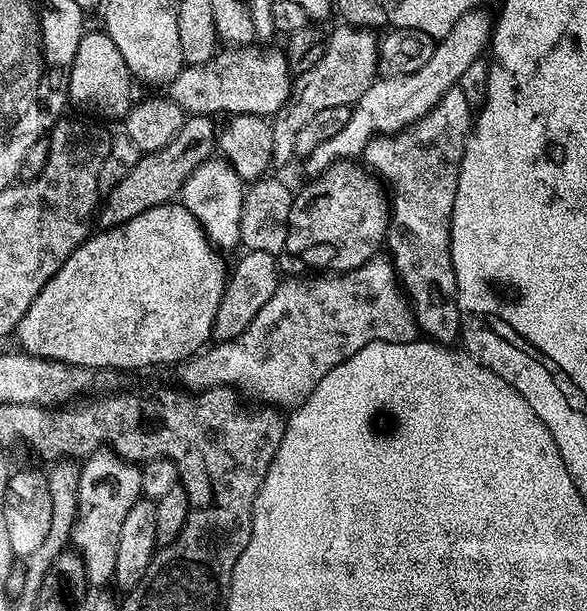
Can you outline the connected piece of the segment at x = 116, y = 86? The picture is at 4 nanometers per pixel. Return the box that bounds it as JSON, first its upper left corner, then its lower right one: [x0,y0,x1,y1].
[65,29,133,118]

